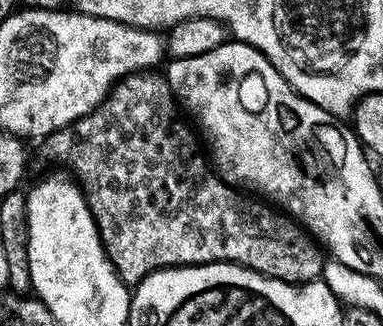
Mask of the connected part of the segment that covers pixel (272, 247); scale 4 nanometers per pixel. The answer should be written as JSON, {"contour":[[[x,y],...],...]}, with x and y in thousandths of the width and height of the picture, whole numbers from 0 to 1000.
{"contour":[[[418,221],[332,227],[316,252],[305,252],[295,264],[272,313],[256,319],[256,331],[245,331],[225,356],[193,368],[172,393],[125,414],[110,436],[117,466],[141,494],[178,509],[180,525],[175,521],[175,531],[185,537],[198,567],[209,574],[209,586],[217,589],[219,610],[230,620],[235,650],[251,678],[251,696],[261,715],[272,770],[282,794],[290,798],[292,816],[303,828],[303,844],[316,853],[326,877],[350,883],[379,847],[399,840],[405,828],[436,828],[454,816],[530,816],[535,804],[611,804],[616,813],[637,816],[648,828],[668,828],[679,840],[692,840],[697,853],[723,853],[739,865],[791,871],[796,865],[828,862],[846,837],[851,791],[825,733],[786,702],[749,653],[723,650],[708,629],[629,589],[619,574],[585,558],[574,546],[572,534],[548,506],[546,488],[535,475],[533,485],[522,475],[522,448],[512,439],[509,417],[501,414],[504,390],[499,383],[491,390],[470,365],[475,337],[460,310],[460,298],[449,291],[449,273],[436,236],[426,224],[407,224]]]}

